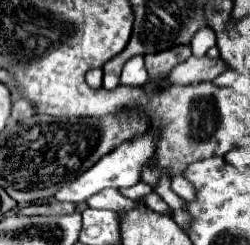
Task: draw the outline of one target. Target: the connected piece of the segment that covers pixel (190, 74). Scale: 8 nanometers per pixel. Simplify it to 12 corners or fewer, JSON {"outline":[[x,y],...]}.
{"outline":[[190,56],[170,72],[170,84],[212,82],[224,70],[222,58]]}

